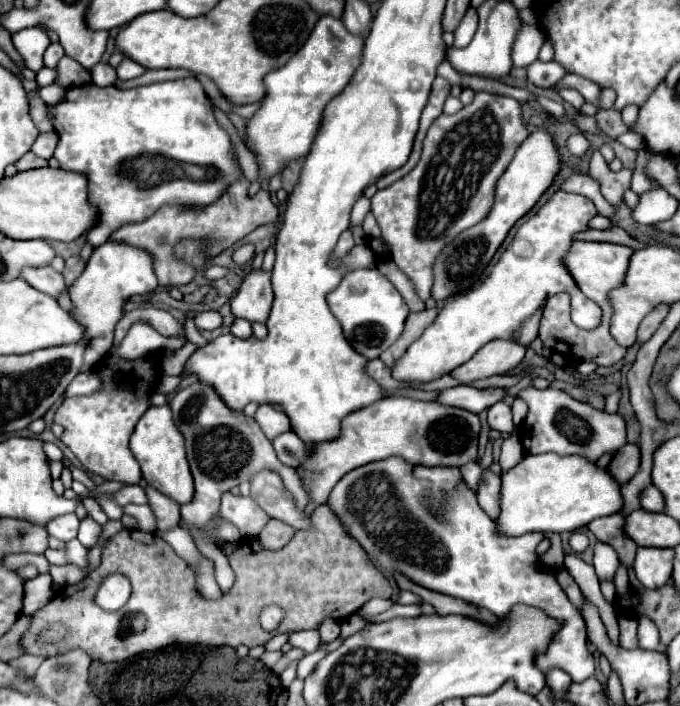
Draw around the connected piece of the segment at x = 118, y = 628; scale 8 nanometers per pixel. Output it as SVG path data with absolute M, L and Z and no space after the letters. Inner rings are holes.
M322 504L314 510L312 528L306 532L296 532L294 538L284 548L268 550L258 540L258 550L254 550L254 542L244 538L242 544L238 544L238 548L228 556L228 560L236 574L234 586L228 592L222 592L222 596L218 600L206 600L196 590L196 570L186 560L182 560L172 550L172 546L168 542L164 542L162 538L156 538L150 532L124 528L114 538L110 538L110 542L106 544L106 548L102 552L102 564L94 572L90 572L82 582L64 586L66 590L64 588L58 590L58 596L52 598L52 602L48 606L44 606L42 610L38 610L32 616L32 624L26 632L26 636L22 638L22 644L24 644L26 652L40 654L40 656L54 656L54 654L66 652L70 648L82 648L82 650L90 652L92 660L102 660L102 662L114 662L114 660L120 662L120 660L126 660L140 652L160 650L168 644L212 644L212 646L224 644L224 646L232 646L232 648L246 644L252 648L258 644L266 644L272 636L288 632L288 630L318 628L324 622L324 618L344 620L350 614L354 614L356 610L360 610L370 598L390 598L390 584L386 584L386 578L382 578L382 574L370 564L370 560L366 560L366 554L356 544L356 540L346 536L340 520L330 512L330 508L326 504ZM112 572L124 574L132 584L132 596L118 612L102 610L94 602L94 594L96 594L100 582L106 576L110 576ZM270 604L278 604L280 608L286 610L286 616L276 632L264 632L258 622L260 610ZM128 614L144 614L148 620L146 628L136 634L132 628L124 626L122 618ZM56 622L66 626L68 634L62 640L52 642L52 644L38 642L40 632Z

